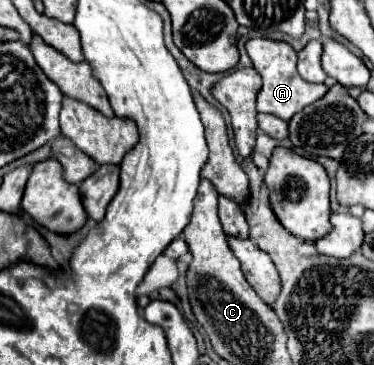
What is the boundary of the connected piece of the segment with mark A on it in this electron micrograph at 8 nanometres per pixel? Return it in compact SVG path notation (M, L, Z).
M252 38L246 42L246 52L252 60L254 70L258 70L258 74L262 76L262 90L258 92L258 102L256 102L258 112L268 112L282 120L290 120L302 108L310 106L328 92L326 84L310 84L302 80L302 76L298 76L296 52L288 42L270 38Z

